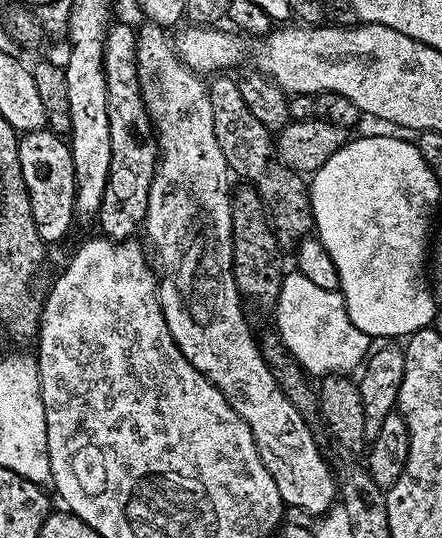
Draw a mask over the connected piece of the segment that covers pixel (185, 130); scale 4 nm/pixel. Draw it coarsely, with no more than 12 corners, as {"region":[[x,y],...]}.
{"region":[[136,31],[162,146],[144,232],[182,356],[226,394],[287,508],[335,506],[307,416],[234,284],[207,84]]}

